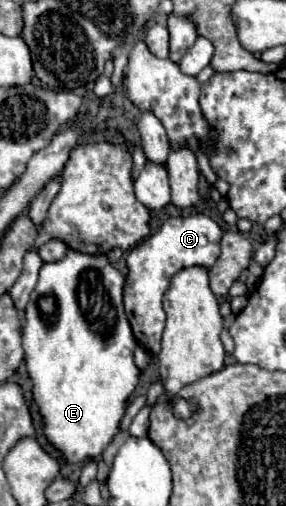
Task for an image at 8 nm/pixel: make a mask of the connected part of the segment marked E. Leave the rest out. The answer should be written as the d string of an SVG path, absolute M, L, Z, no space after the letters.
M69 248L63 260L43 264L39 282L25 310L23 348L27 372L33 380L33 398L43 416L47 440L65 454L67 462L87 462L107 448L119 430L127 398L139 382L139 368L133 362L137 342L125 318L121 300L123 284L125 276L111 266L105 254L91 256Z

